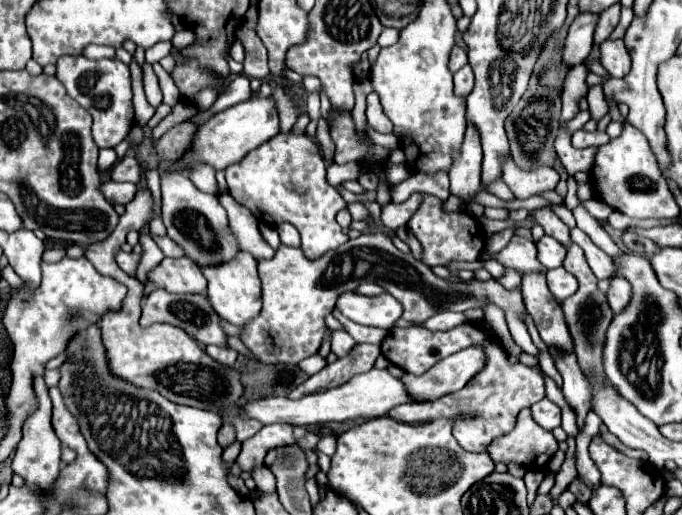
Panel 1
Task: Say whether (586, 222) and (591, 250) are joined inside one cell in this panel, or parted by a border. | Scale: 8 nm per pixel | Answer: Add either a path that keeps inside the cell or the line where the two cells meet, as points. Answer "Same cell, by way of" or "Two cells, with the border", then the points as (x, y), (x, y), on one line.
Two cells, with the border (577, 227), (580, 230), (582, 230), (582, 232), (588, 234), (588, 236), (604, 252), (606, 252), (606, 254), (609, 254), (612, 257)

